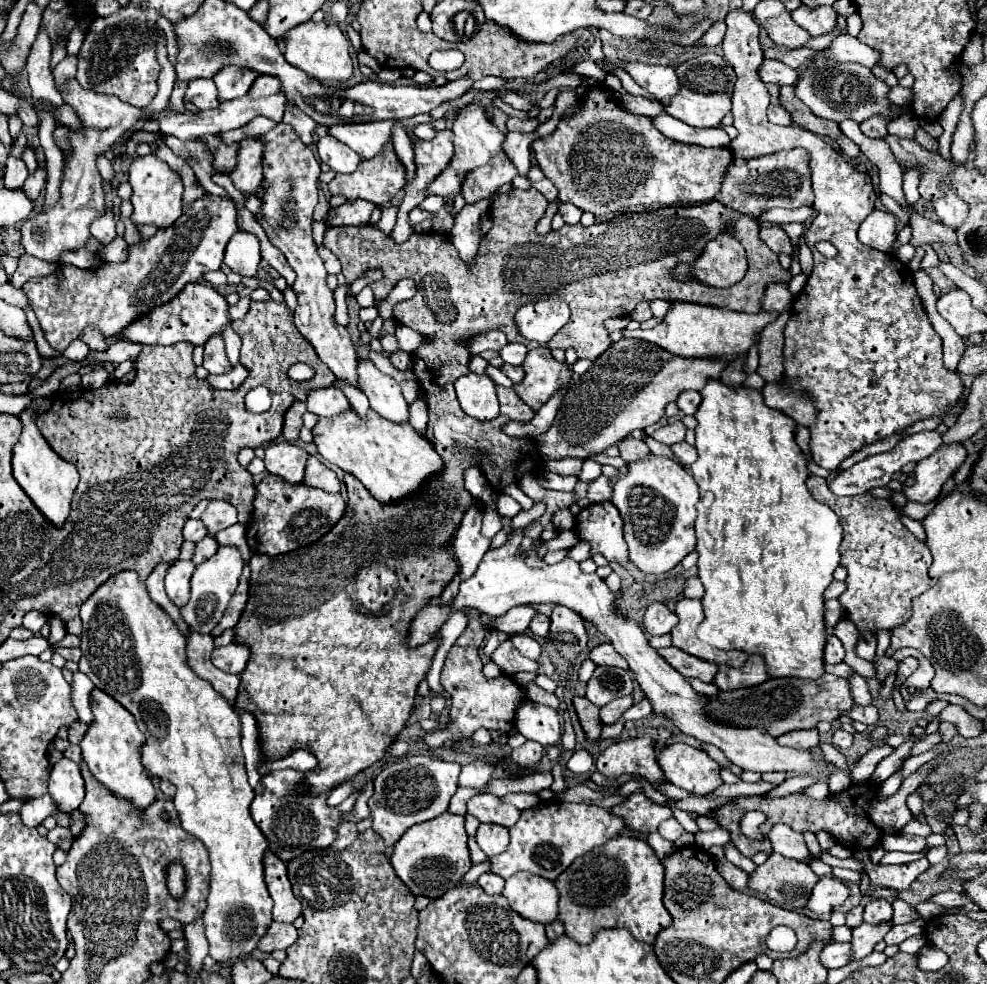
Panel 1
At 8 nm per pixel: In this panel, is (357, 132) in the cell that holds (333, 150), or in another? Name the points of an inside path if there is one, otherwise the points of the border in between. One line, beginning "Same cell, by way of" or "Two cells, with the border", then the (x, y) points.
Two cells, with the border (328, 134), (331, 137), (335, 137), (337, 141), (341, 141), (341, 143), (351, 147), (353, 151), (356, 151), (362, 157), (362, 160)

